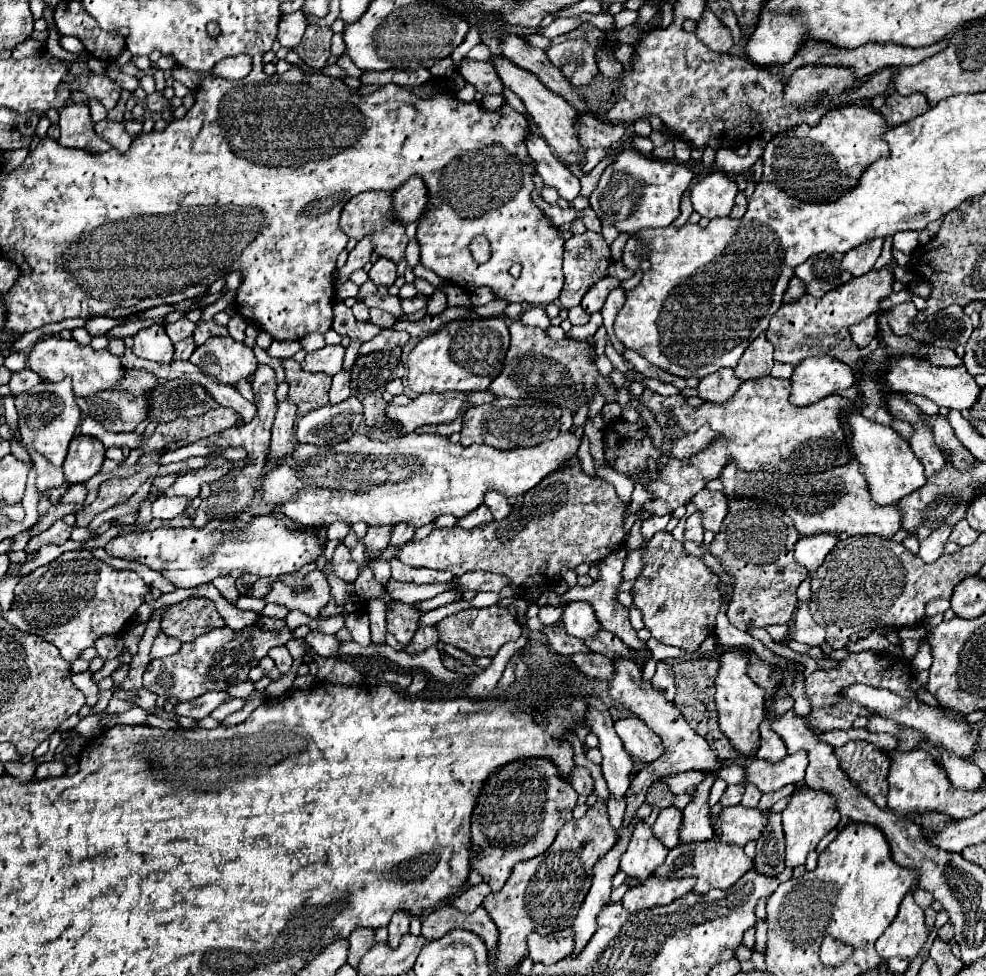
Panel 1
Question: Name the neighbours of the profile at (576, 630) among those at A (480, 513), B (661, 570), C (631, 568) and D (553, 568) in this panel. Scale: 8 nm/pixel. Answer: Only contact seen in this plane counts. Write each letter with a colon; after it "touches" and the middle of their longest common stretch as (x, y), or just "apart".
A: apart
B: apart
C: apart
D: apart

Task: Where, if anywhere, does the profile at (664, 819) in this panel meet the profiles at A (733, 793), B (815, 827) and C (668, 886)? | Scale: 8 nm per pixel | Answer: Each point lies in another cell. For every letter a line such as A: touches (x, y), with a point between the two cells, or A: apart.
A: apart
B: apart
C: apart

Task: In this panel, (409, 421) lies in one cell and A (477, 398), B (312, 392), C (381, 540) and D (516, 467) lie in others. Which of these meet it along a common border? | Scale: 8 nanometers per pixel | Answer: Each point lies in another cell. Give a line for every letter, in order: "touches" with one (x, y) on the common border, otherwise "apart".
A: touches (464, 403)
B: apart
C: apart
D: touches (406, 433)

